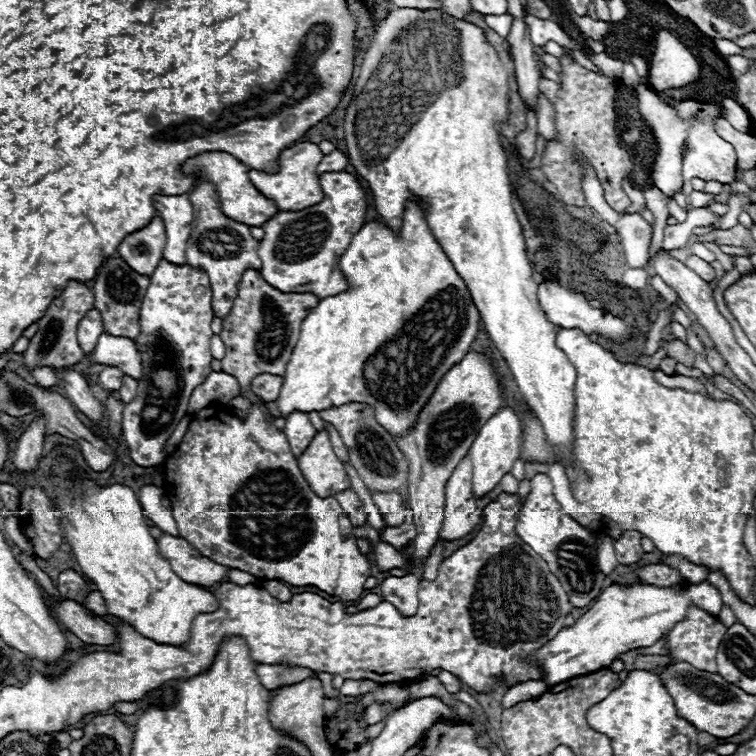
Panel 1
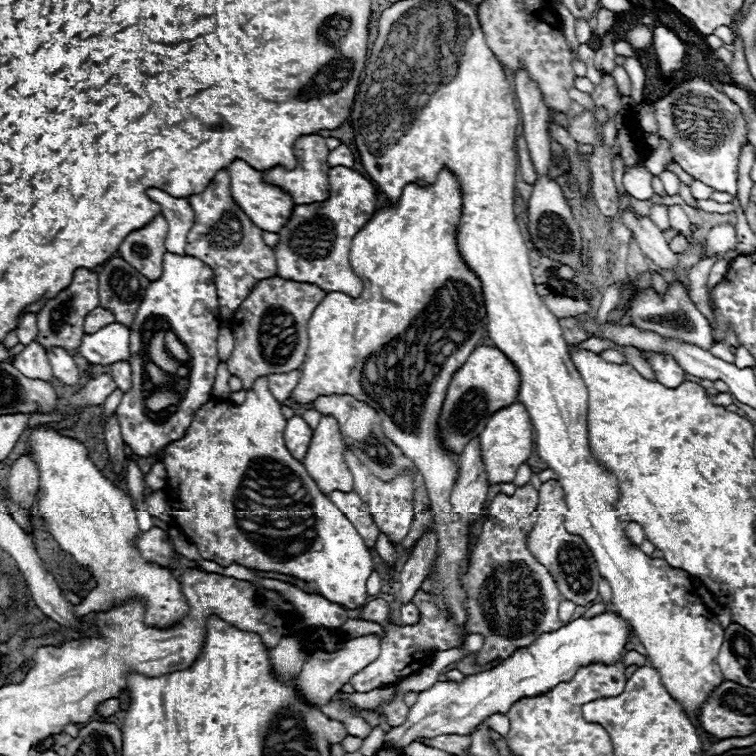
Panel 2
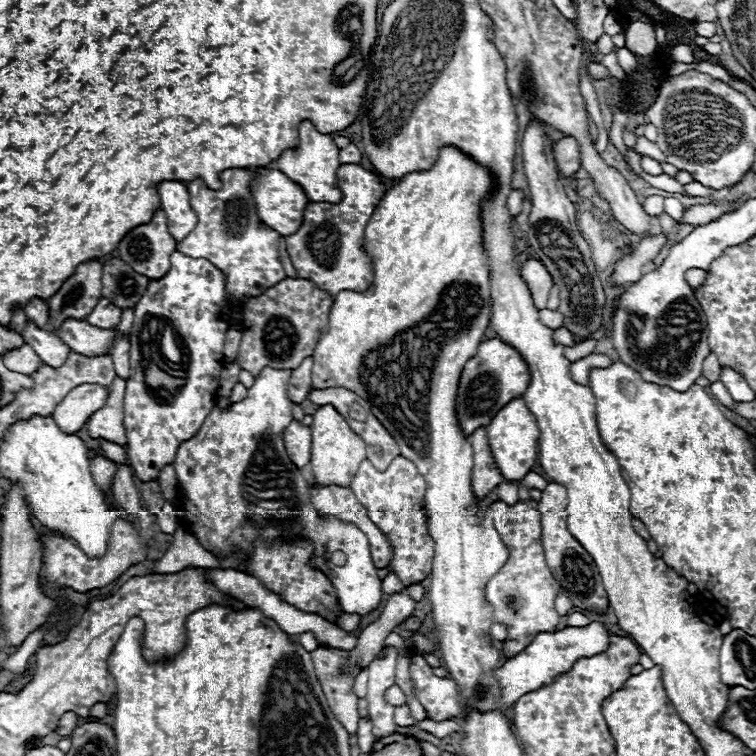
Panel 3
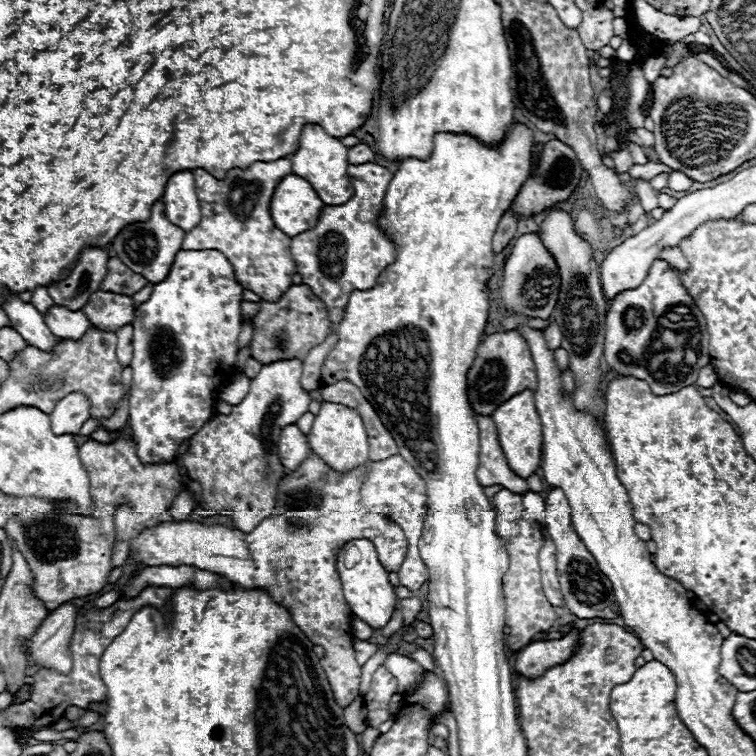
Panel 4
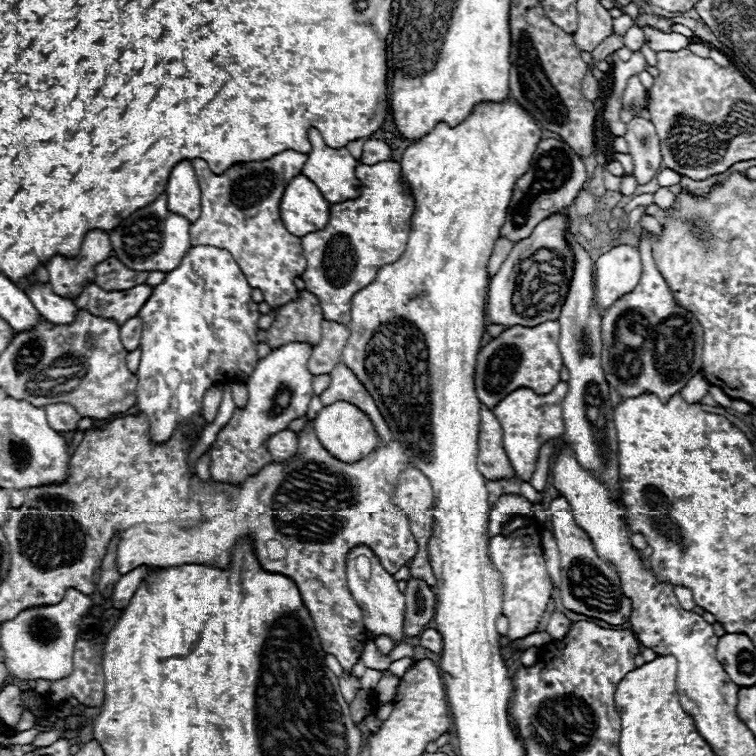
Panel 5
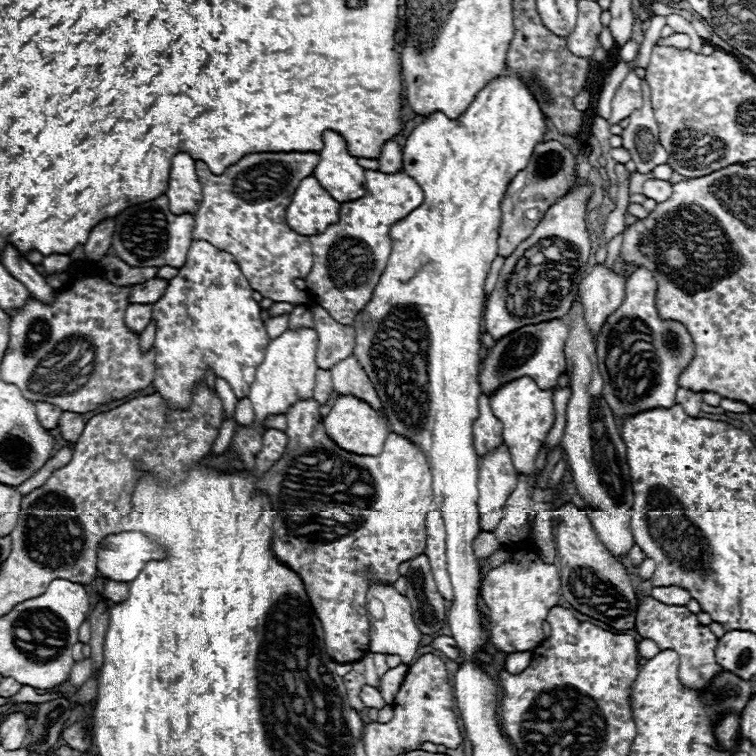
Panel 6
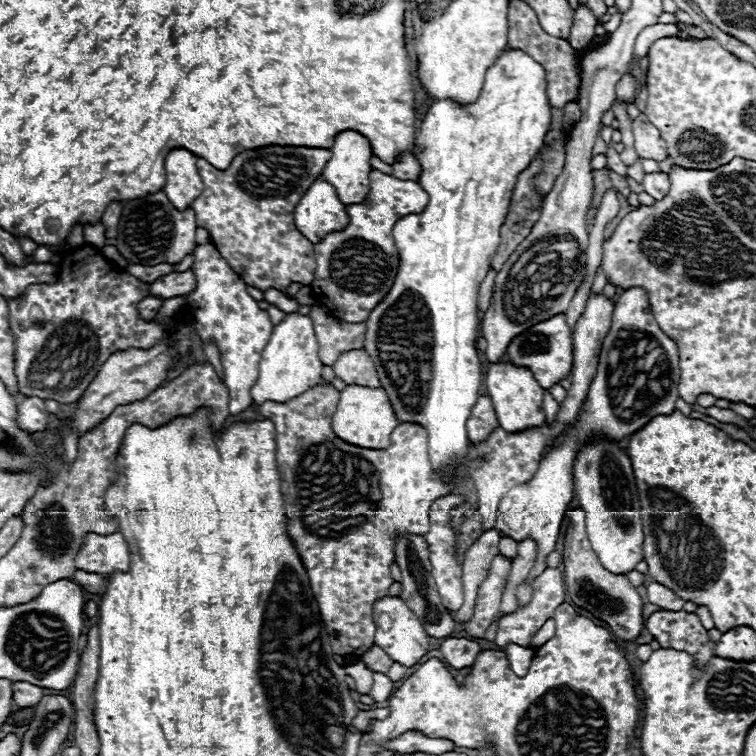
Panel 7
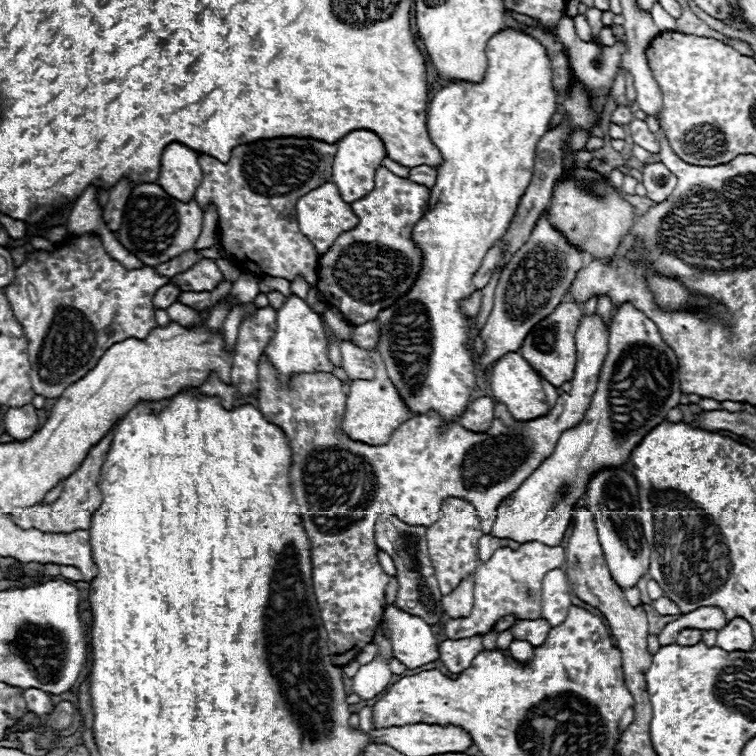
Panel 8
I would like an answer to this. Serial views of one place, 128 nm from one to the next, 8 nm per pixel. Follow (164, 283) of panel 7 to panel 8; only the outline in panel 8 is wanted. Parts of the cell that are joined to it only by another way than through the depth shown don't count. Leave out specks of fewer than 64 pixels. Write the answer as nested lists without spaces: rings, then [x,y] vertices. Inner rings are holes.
[[[200,260],[190,270],[176,274],[170,278],[182,292],[210,292],[222,280],[222,272],[214,264],[214,260]]]

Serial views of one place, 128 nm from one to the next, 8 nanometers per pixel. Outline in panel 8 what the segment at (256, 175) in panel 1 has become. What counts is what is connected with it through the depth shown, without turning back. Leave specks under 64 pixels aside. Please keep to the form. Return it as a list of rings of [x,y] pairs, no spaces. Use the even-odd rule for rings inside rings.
[[[354,130],[346,134],[342,140],[338,140],[338,150],[332,162],[332,182],[338,186],[344,202],[356,202],[374,188],[374,170],[380,166],[382,158],[386,158],[384,144],[370,130]]]

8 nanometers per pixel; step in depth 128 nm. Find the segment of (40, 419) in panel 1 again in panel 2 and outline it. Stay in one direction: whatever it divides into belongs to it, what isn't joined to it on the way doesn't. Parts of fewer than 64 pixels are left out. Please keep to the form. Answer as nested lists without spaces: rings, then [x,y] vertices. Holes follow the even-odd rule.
[[[22,454],[10,468],[8,474],[8,498],[18,502],[22,508],[30,510],[34,496],[38,492],[38,482],[40,482],[40,472],[32,456]]]

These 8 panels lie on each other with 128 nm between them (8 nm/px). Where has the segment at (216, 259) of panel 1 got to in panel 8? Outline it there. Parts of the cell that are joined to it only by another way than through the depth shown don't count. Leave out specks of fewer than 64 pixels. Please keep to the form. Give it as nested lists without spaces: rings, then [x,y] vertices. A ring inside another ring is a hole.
[[[272,138],[244,144],[232,150],[230,162],[222,164],[208,154],[198,156],[204,178],[194,194],[198,206],[216,206],[220,244],[236,258],[238,266],[254,276],[296,280],[302,276],[316,286],[320,254],[300,232],[294,204],[298,198],[332,178],[336,144],[312,138]]]

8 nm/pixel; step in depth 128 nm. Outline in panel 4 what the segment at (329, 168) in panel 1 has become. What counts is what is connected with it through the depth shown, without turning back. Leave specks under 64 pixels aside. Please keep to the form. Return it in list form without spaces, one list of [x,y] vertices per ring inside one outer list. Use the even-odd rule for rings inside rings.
[[[356,144],[352,148],[348,148],[348,162],[350,164],[366,164],[372,162],[376,158],[374,150],[368,148],[366,144]]]

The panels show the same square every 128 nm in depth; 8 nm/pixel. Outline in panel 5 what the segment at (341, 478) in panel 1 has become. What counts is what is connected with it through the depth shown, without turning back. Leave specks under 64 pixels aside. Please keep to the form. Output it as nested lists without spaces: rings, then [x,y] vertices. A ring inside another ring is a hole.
[[[338,400],[330,406],[324,406],[318,412],[318,416],[314,418],[314,434],[328,454],[332,454],[340,462],[348,462],[348,464],[358,462],[360,458],[368,456],[378,444],[378,436],[374,432],[372,422],[368,420],[368,416],[362,410],[358,410],[354,404],[342,402],[342,400]]]

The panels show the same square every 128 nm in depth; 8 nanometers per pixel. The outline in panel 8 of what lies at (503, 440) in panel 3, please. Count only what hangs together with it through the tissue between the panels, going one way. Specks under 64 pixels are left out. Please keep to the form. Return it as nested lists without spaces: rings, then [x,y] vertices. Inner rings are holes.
[[[508,352],[504,358],[494,362],[492,374],[490,374],[490,386],[492,386],[494,400],[504,404],[514,420],[520,420],[520,422],[534,420],[548,412],[546,394],[542,390],[542,380],[518,352]]]

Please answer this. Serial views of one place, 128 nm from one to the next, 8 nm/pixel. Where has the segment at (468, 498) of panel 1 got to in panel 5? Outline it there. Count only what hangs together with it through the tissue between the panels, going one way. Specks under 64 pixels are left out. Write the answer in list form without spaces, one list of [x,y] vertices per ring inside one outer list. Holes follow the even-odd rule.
[[[484,404],[480,406],[480,434],[478,434],[478,470],[486,480],[516,478],[510,460],[502,446],[502,426]]]

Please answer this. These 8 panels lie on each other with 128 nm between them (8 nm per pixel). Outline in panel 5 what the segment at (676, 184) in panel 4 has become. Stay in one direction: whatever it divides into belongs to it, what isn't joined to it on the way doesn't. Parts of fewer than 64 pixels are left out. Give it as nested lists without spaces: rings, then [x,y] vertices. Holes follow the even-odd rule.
[[[662,168],[658,174],[660,186],[676,186],[676,184],[680,184],[680,180],[682,180],[682,176],[670,168]]]

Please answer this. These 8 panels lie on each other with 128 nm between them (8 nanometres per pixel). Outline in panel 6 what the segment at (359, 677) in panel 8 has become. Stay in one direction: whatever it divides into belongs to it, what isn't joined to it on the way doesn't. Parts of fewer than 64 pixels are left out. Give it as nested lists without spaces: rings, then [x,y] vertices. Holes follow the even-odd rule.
[[[364,686],[364,688],[362,688],[360,700],[364,702],[366,708],[376,708],[376,710],[380,710],[380,708],[386,706],[384,700],[382,700],[382,696],[380,696],[380,692],[378,692],[378,688],[372,688],[372,686]]]

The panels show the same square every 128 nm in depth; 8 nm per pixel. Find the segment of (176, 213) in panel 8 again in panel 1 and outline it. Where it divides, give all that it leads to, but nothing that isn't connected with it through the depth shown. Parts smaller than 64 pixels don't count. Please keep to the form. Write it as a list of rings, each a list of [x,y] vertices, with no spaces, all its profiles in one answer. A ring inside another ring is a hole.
[[[154,216],[144,228],[128,234],[120,246],[120,258],[144,276],[152,276],[156,264],[162,260],[162,250],[166,244],[166,230],[160,216]]]

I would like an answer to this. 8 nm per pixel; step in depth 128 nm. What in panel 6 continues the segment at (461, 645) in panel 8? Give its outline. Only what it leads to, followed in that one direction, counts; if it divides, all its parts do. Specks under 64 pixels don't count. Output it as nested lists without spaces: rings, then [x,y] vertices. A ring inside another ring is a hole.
[[[436,636],[434,640],[432,640],[432,644],[430,644],[432,648],[436,648],[436,650],[440,650],[446,658],[450,658],[450,660],[456,660],[458,658],[458,650],[456,650],[456,642],[450,638],[450,636]]]

